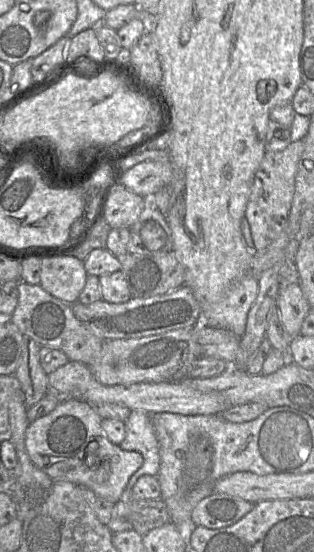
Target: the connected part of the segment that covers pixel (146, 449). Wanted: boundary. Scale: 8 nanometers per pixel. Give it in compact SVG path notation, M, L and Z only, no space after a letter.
M131 410L125 426L126 437L120 443L120 449L138 452L143 457L142 466L130 477L127 483L127 495L143 475L157 477L160 469L160 454L159 443L152 423L152 414L142 410Z

